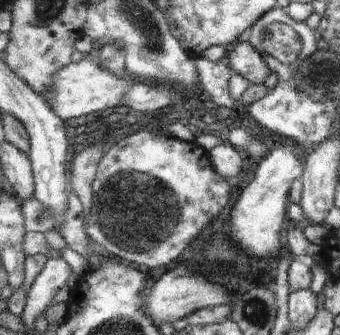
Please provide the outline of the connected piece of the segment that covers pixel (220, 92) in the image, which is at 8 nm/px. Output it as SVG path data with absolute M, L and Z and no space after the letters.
M195 57L195 66L199 75L199 83L204 91L219 105L236 109L234 100L228 91L228 83L234 75L226 61L213 62L202 57Z

